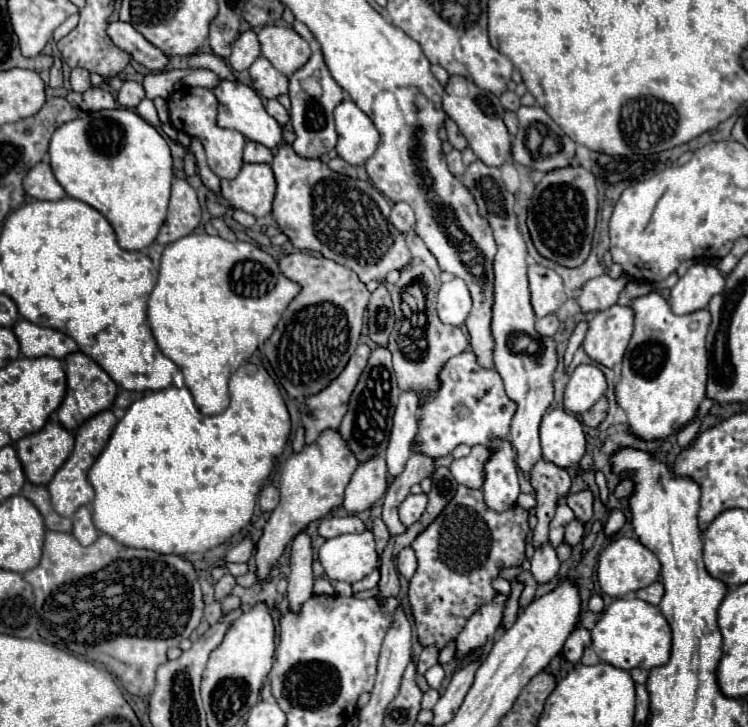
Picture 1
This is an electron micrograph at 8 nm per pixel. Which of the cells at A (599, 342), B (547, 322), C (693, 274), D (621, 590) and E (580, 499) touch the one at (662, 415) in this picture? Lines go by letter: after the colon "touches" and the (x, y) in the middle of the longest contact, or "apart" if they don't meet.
A: touches (632, 331)
B: apart
C: touches (682, 314)
D: apart
E: apart

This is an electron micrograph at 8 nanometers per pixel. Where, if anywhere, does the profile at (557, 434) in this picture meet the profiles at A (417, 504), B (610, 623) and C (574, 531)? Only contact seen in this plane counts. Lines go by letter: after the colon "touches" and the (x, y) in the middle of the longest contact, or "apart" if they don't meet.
A: apart
B: apart
C: apart

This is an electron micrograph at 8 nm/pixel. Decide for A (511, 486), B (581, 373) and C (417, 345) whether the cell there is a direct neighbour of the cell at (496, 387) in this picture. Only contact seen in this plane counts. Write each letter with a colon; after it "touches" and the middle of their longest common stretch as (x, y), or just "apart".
A: touches (496, 437)
B: apart
C: touches (440, 367)

